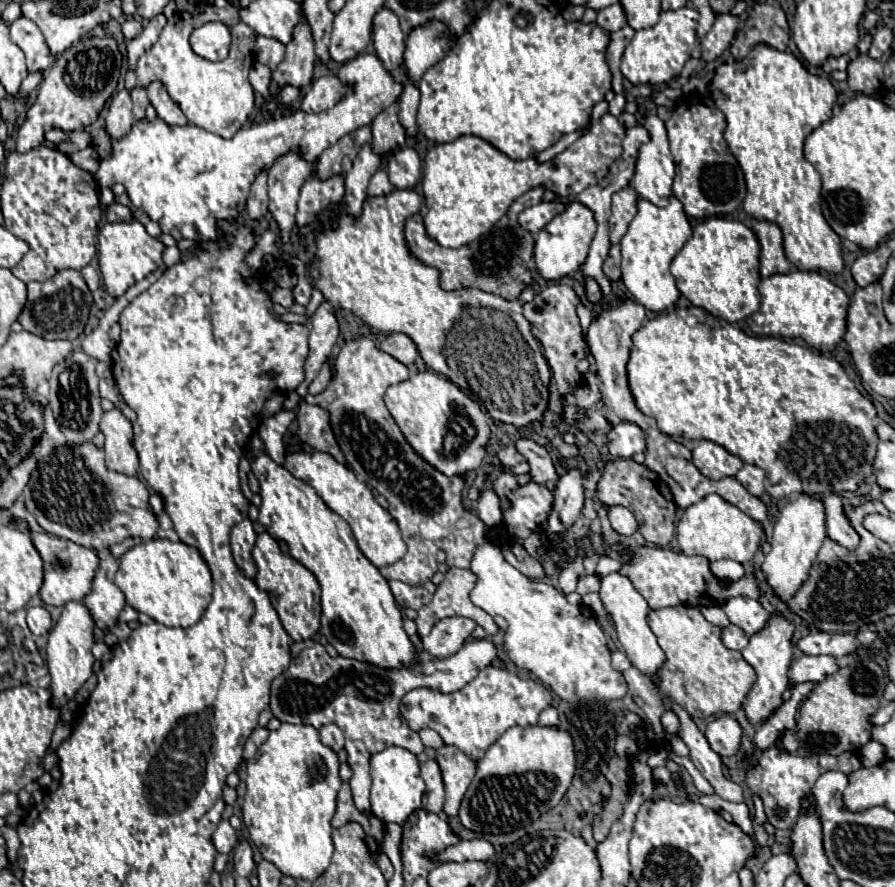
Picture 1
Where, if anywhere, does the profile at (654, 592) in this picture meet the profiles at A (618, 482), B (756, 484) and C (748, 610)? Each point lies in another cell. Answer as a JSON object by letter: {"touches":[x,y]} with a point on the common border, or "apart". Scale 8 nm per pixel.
{"A":{"touches":[657,546]},"B":"apart","C":{"touches":[738,595]}}

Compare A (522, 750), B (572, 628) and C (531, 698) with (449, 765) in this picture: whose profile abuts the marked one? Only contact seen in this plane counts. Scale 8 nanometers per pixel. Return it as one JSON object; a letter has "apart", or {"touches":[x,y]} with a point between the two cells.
{"A":{"touches":[467,787]},"B":"apart","C":{"touches":[461,751]}}

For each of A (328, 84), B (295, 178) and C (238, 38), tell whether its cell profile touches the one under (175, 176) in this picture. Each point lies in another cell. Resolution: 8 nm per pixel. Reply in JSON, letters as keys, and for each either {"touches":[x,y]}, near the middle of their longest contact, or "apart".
{"A":{"touches":[336,103]},"B":{"touches":[292,151]},"C":{"touches":[216,133]}}

